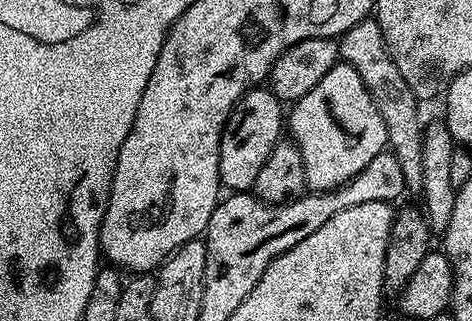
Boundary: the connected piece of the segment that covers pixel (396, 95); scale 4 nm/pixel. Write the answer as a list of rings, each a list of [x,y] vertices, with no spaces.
[[[368,16],[360,23],[356,23],[356,27],[352,27],[347,33],[337,38],[337,43],[339,58],[345,64],[351,65],[364,79],[364,85],[368,87],[368,93],[372,95],[376,109],[380,111],[380,117],[384,119],[386,144],[391,150],[394,148],[393,160],[398,168],[404,171],[406,193],[421,194],[424,183],[424,159],[422,158],[424,120],[422,121],[422,113],[418,110],[420,98],[414,94],[412,87],[408,87],[408,79],[400,75],[400,67],[396,67],[388,51],[382,28],[373,16]]]

